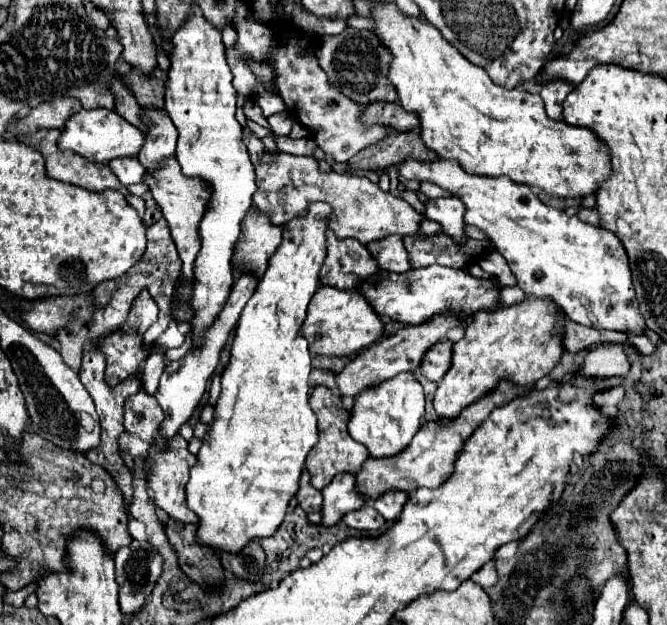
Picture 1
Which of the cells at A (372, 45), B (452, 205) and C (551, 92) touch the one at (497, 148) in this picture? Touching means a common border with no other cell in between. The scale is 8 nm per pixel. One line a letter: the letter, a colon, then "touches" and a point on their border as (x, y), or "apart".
A: touches (390, 64)
B: apart
C: touches (546, 110)

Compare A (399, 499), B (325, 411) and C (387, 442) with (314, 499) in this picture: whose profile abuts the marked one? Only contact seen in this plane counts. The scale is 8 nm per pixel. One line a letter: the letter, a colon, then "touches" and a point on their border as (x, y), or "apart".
A: apart
B: touches (310, 482)
C: apart

